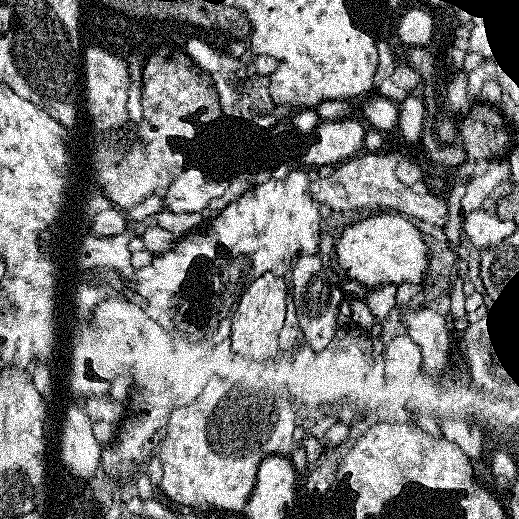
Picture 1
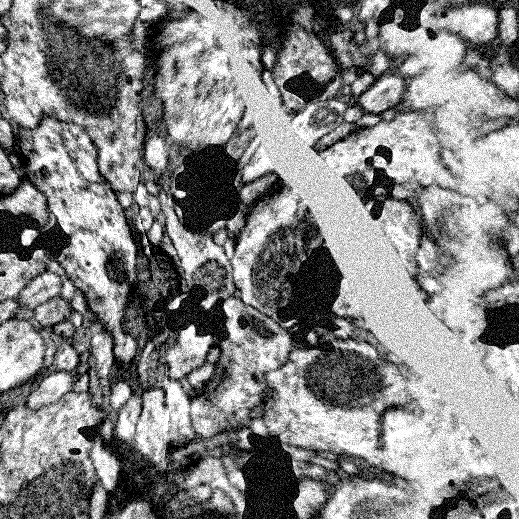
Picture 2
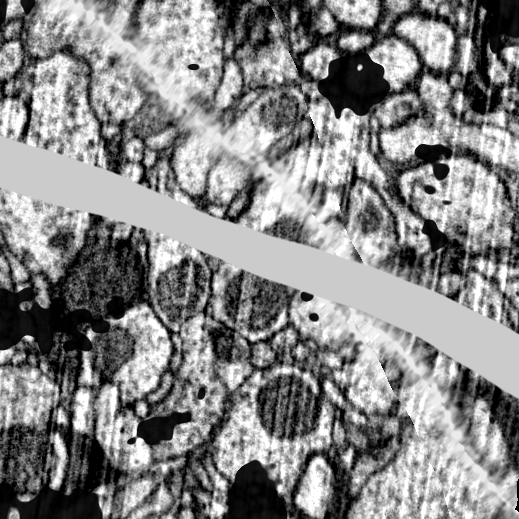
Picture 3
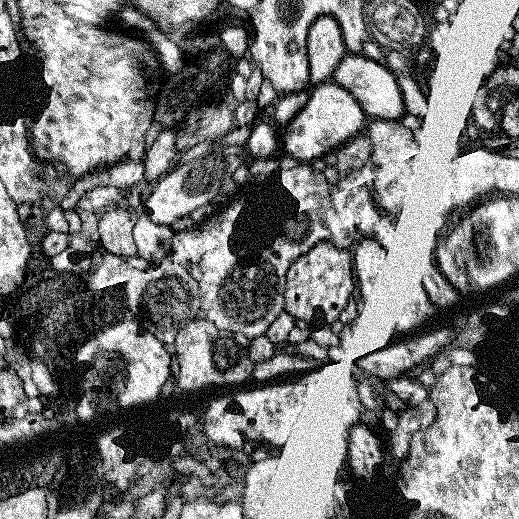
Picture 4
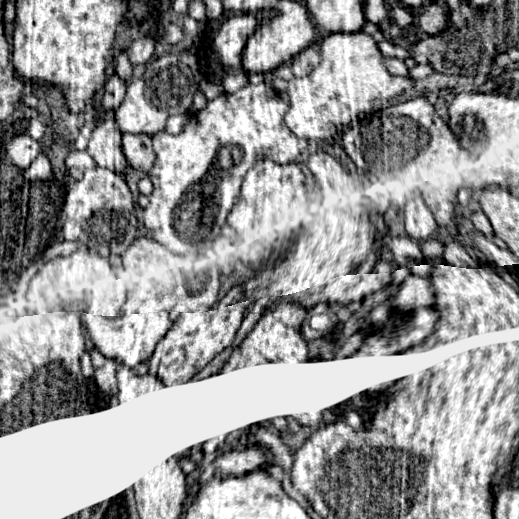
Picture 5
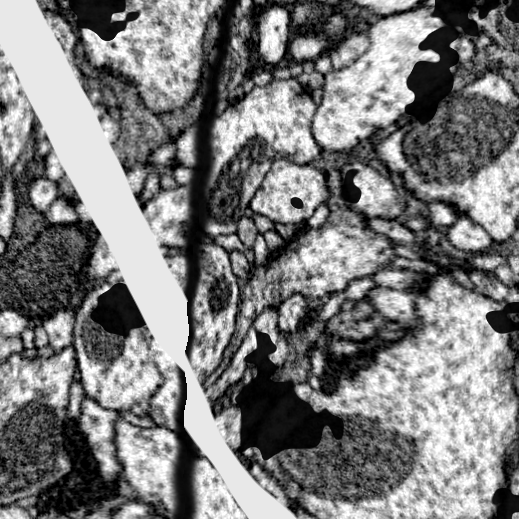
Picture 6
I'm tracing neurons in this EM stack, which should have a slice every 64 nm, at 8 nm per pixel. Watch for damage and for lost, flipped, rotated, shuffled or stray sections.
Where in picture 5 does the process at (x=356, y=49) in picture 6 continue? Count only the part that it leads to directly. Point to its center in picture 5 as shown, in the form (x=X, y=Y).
(x=303, y=64)

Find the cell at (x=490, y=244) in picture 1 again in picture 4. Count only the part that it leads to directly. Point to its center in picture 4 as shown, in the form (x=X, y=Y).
(x=462, y=170)

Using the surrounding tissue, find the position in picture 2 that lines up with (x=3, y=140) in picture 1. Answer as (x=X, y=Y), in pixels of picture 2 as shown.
(x=54, y=163)

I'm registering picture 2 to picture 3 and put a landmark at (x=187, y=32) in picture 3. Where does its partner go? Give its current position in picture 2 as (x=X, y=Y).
(x=219, y=57)

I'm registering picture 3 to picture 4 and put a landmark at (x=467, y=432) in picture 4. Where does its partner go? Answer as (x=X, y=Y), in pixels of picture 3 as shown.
(x=422, y=479)

